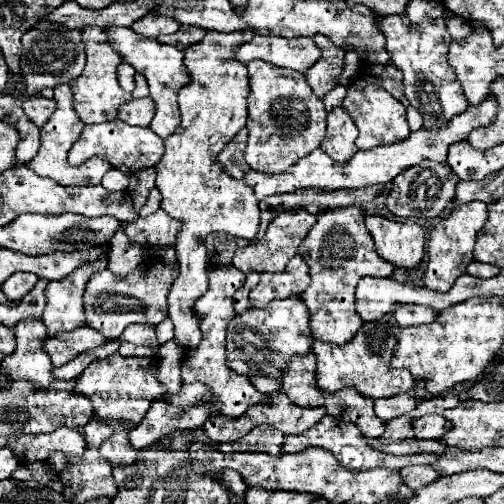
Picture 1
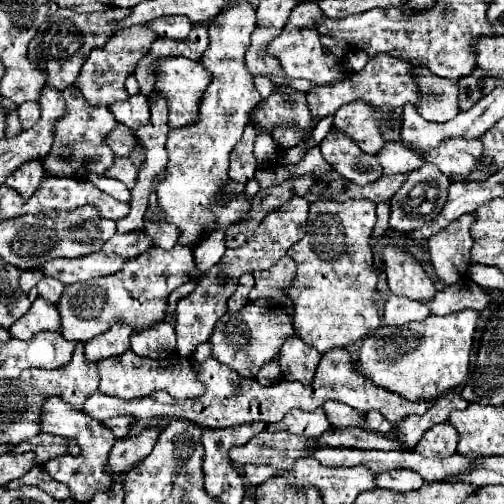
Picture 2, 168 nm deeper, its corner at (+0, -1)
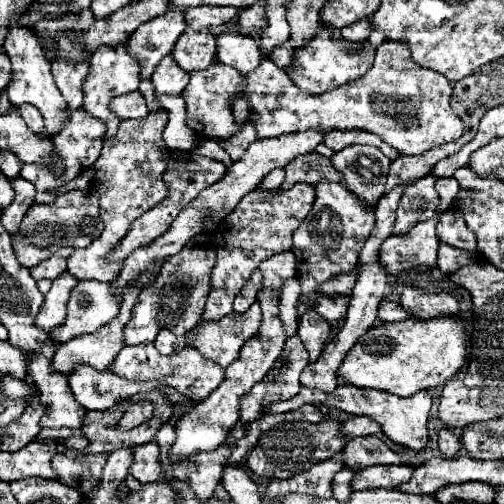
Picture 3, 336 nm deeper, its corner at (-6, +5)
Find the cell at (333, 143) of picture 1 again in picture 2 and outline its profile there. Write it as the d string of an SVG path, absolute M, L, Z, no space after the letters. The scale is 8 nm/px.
M330 131L320 143L320 151L334 171L356 185L368 185L382 177L378 159L360 151L360 147L356 147L356 143L352 143L346 135L336 135L336 131Z

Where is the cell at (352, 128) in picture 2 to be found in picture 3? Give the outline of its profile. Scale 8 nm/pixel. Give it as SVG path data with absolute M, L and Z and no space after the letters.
M330 129L328 133L324 133L324 145L326 147L330 147L332 151L340 151L340 149L344 149L344 147L348 147L348 145L374 145L374 147L378 147L386 157L390 157L392 161L400 155L398 151L394 151L392 149L392 145L386 145L378 135L370 135L370 133L366 133L366 131L352 131L352 129L348 129L348 131L340 131L340 129Z

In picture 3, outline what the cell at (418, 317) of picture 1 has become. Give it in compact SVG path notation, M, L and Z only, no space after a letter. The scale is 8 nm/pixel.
M382 300L378 307L378 317L382 321L404 321L404 319L410 319L410 311L402 309L400 303Z

